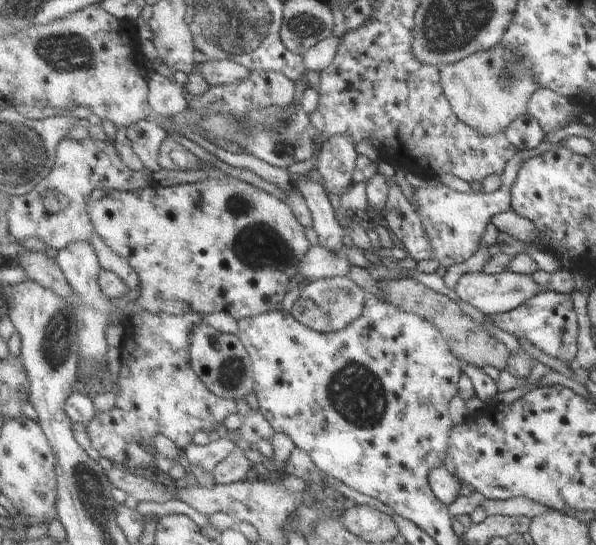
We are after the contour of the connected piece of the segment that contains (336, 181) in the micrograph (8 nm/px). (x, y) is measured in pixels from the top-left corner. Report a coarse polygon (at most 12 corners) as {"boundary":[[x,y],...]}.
{"boundary":[[331,135],[320,146],[318,172],[327,194],[354,183],[353,140]]}

